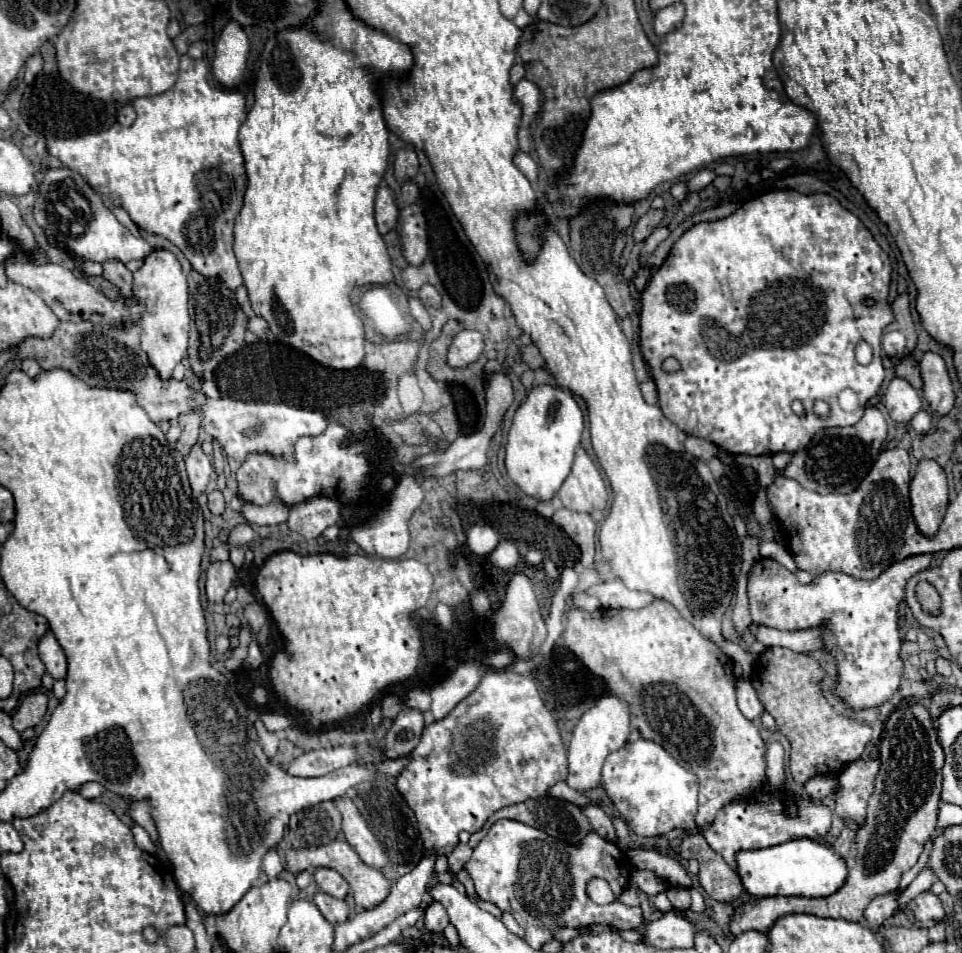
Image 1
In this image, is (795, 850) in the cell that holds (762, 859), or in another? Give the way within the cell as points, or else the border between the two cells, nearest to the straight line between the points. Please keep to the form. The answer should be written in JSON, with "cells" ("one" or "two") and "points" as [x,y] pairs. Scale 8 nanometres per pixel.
{"cells":"one","points":[[778,861]]}

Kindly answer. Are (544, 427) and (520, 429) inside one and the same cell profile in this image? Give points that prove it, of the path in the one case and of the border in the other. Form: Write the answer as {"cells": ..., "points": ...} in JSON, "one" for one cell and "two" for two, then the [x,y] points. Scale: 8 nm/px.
{"cells":"one","points":[[535,436]]}

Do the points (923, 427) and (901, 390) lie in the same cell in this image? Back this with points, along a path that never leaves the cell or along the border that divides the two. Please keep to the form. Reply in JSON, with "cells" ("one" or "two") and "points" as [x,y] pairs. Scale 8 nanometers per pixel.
{"cells":"two","points":[[908,425],[912,418],[924,408]]}

